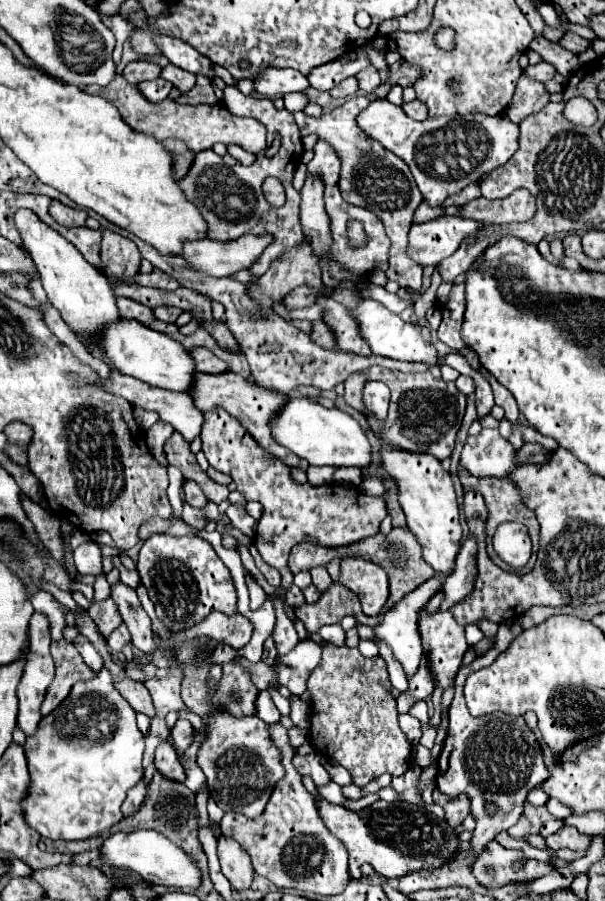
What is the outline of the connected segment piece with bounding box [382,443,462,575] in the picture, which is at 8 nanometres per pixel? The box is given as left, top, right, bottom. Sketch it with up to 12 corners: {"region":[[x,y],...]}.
{"region":[[382,443],[410,531],[434,571],[454,573],[460,513],[432,455]]}

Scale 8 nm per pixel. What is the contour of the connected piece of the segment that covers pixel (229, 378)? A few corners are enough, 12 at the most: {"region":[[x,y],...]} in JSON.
{"region":[[232,371],[198,373],[196,407],[226,409],[262,447],[288,467],[292,459],[270,433],[270,421],[290,399]]}

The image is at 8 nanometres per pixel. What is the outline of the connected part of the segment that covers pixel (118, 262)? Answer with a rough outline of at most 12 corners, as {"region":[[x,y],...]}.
{"region":[[104,231],[100,259],[110,277],[140,271],[138,247]]}

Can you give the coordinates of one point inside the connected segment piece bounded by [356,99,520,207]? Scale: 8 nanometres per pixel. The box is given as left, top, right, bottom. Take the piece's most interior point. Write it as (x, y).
(444, 155)

